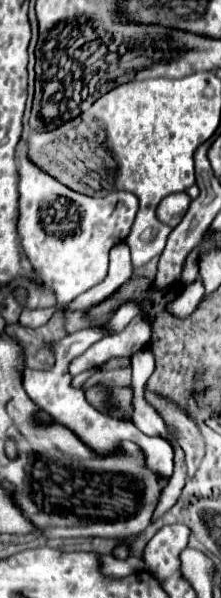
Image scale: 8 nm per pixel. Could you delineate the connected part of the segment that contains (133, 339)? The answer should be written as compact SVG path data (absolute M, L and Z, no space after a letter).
M138 313L122 333L104 337L102 341L94 343L86 353L76 357L72 365L74 371L70 373L78 375L90 367L108 361L110 357L132 357L132 353L140 351L148 339L150 339L150 325L144 319L144 315Z

